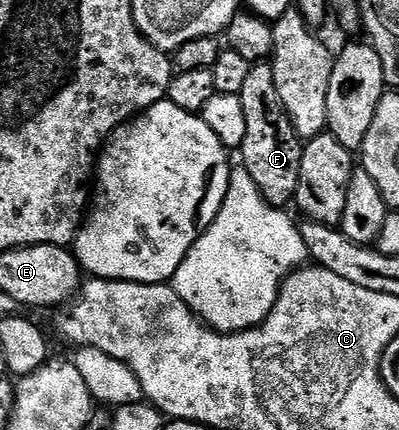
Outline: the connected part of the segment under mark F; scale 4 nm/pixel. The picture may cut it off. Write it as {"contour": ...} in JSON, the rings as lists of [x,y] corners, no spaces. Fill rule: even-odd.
{"contour":[[[270,63],[253,64],[245,86],[239,91],[241,106],[245,106],[245,142],[241,149],[241,166],[249,170],[249,178],[257,182],[257,190],[274,208],[286,209],[295,199],[297,178],[301,178],[301,154],[304,141],[293,130],[285,106],[281,106],[281,97],[277,95],[277,86],[273,82],[273,70]]]}

